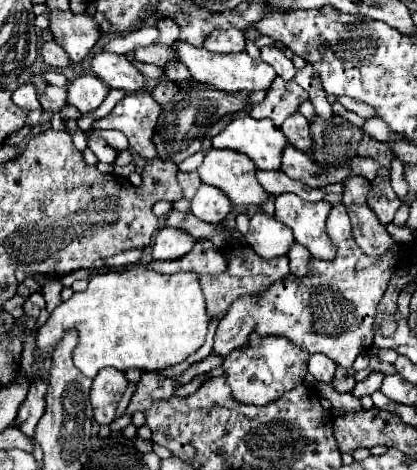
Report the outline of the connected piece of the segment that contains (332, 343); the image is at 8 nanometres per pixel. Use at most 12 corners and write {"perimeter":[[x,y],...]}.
{"perimeter":[[343,203],[333,261],[235,299],[213,355],[283,335],[345,369],[397,257],[367,259]]}

